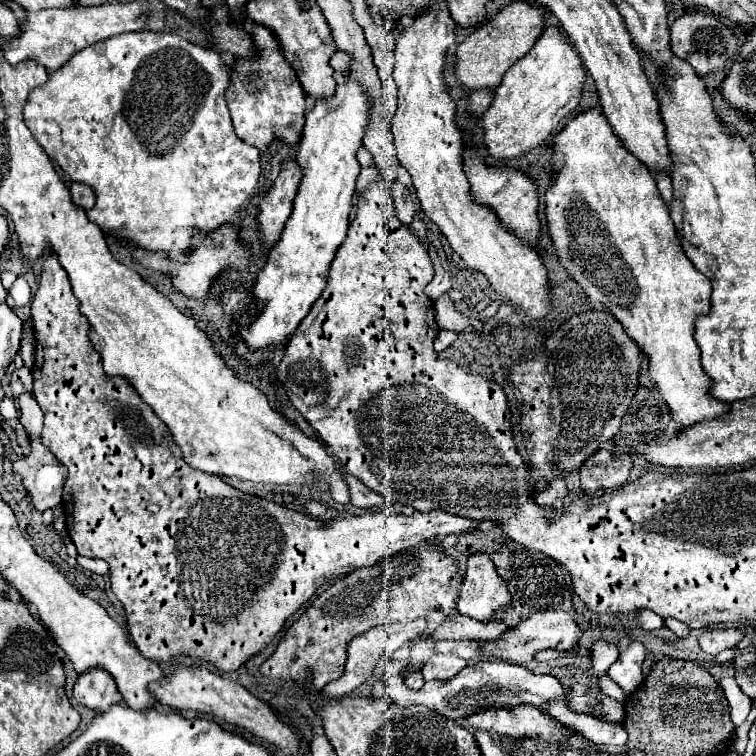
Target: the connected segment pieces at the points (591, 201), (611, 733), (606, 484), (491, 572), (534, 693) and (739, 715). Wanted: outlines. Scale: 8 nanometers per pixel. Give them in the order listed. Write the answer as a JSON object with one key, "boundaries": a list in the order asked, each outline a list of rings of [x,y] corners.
{"boundaries":[[[[600,107],[570,119],[552,139],[552,149],[552,183],[546,191],[546,221],[562,267],[584,289],[592,305],[608,305],[610,313],[624,325],[624,331],[650,357],[650,377],[658,383],[658,391],[670,405],[672,417],[680,427],[722,417],[730,405],[710,397],[710,379],[702,371],[700,349],[694,341],[694,321],[710,309],[712,287],[684,255],[668,207],[658,193],[650,169],[624,149]]],[[[584,715],[580,723],[580,735],[596,745],[624,746],[628,741],[628,734],[622,725],[604,723],[592,715]]],[[[600,449],[580,467],[582,493],[594,495],[604,489],[616,489],[628,481],[630,471],[630,457],[612,457],[610,449]]],[[[476,553],[472,561],[466,561],[464,581],[460,587],[460,597],[456,611],[478,621],[492,621],[496,611],[510,605],[510,591],[506,581],[496,573],[494,563],[488,555]]],[[[480,661],[474,665],[468,665],[464,671],[460,671],[456,677],[448,681],[432,681],[424,683],[422,689],[412,691],[404,685],[404,679],[400,675],[394,675],[386,681],[386,693],[398,701],[398,705],[410,705],[410,703],[422,703],[428,709],[456,721],[460,717],[468,717],[472,713],[484,711],[488,707],[510,707],[528,703],[534,707],[542,707],[546,701],[552,699],[564,699],[564,687],[560,681],[552,675],[536,675],[528,671],[526,667],[504,663],[504,661]]],[[[724,677],[722,679],[722,689],[726,693],[726,699],[730,703],[730,717],[734,725],[742,725],[752,709],[752,701],[748,695],[742,693],[742,689],[738,687],[734,677]]]]}

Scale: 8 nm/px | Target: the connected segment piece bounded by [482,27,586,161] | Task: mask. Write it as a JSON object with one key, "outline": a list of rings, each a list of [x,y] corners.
{"outline":[[[548,27],[528,55],[524,55],[504,75],[502,83],[494,89],[490,107],[482,115],[484,143],[490,157],[498,161],[514,159],[540,147],[552,129],[556,129],[558,123],[576,109],[584,79],[586,71],[582,59],[556,27]]]}

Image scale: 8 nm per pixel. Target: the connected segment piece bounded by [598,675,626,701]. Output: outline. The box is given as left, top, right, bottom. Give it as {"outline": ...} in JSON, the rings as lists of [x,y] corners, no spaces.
{"outline":[[[608,675],[600,677],[600,679],[598,679],[598,685],[600,685],[600,689],[602,689],[604,695],[608,695],[608,697],[612,697],[612,699],[618,699],[618,701],[624,701],[624,699],[626,699],[624,691],[622,691]]]}

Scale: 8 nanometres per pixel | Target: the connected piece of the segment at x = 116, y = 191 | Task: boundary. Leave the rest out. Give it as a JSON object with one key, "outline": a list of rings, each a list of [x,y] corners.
{"outline":[[[154,31],[126,33],[90,45],[88,49],[82,49],[80,53],[70,57],[68,63],[50,73],[50,79],[44,85],[32,89],[32,93],[28,95],[24,105],[24,123],[34,135],[34,139],[48,153],[48,157],[54,163],[58,163],[60,169],[70,177],[70,181],[92,187],[96,195],[96,205],[90,211],[86,211],[86,217],[92,223],[96,223],[106,235],[112,235],[120,243],[130,241],[146,251],[162,251],[172,263],[188,263],[190,253],[196,249],[194,233],[202,235],[212,233],[216,227],[228,221],[240,209],[240,205],[252,195],[260,175],[260,151],[252,145],[246,145],[234,133],[232,119],[224,101],[224,91],[228,85],[230,85],[230,65],[216,51],[192,45],[190,41],[172,33],[154,33]]]}

